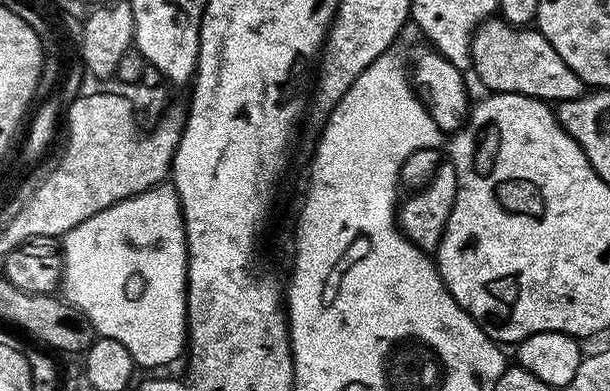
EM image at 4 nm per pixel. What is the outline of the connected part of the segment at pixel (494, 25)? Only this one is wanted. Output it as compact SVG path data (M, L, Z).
M500 18L485 20L473 34L471 58L471 72L481 79L482 86L489 88L485 90L490 93L510 92L533 96L536 100L560 102L574 100L583 92L581 79L559 54L555 54L555 46L533 26L509 24Z

